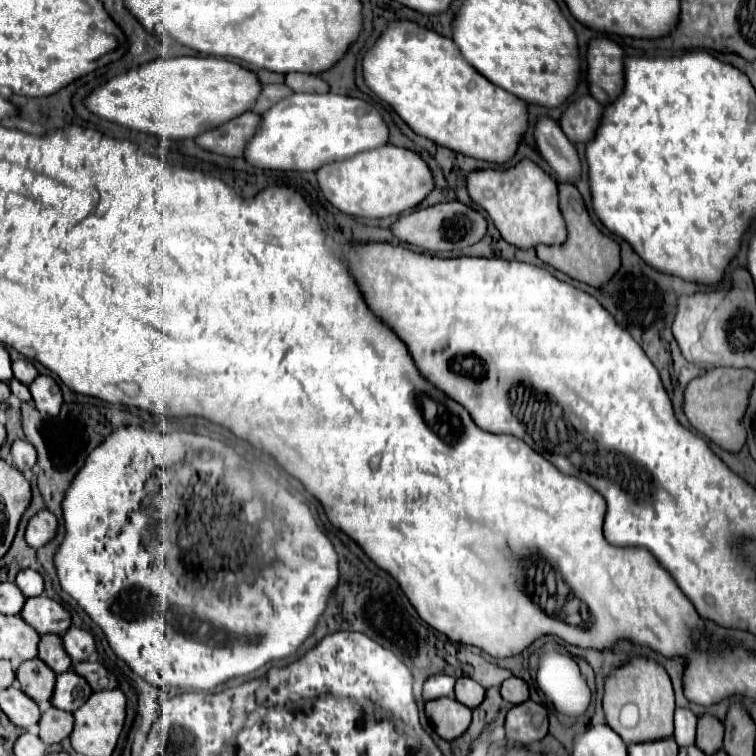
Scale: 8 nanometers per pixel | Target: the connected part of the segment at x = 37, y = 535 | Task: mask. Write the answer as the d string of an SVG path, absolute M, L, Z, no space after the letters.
M42 508L36 516L32 516L28 520L26 542L32 548L40 548L40 546L44 546L56 534L56 528L58 528L56 516L52 512L48 512L46 508Z

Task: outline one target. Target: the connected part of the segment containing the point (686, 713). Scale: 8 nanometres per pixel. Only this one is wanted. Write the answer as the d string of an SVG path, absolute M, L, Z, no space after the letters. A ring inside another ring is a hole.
M676 708L674 712L674 738L678 746L694 744L696 736L696 714L688 708Z

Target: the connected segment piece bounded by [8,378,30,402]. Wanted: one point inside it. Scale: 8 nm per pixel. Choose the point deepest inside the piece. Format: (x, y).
(19, 390)

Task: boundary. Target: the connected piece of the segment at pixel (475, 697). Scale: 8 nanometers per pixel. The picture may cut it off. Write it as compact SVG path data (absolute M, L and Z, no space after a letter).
M458 678L456 682L456 700L468 708L476 708L484 700L484 688L472 678Z

